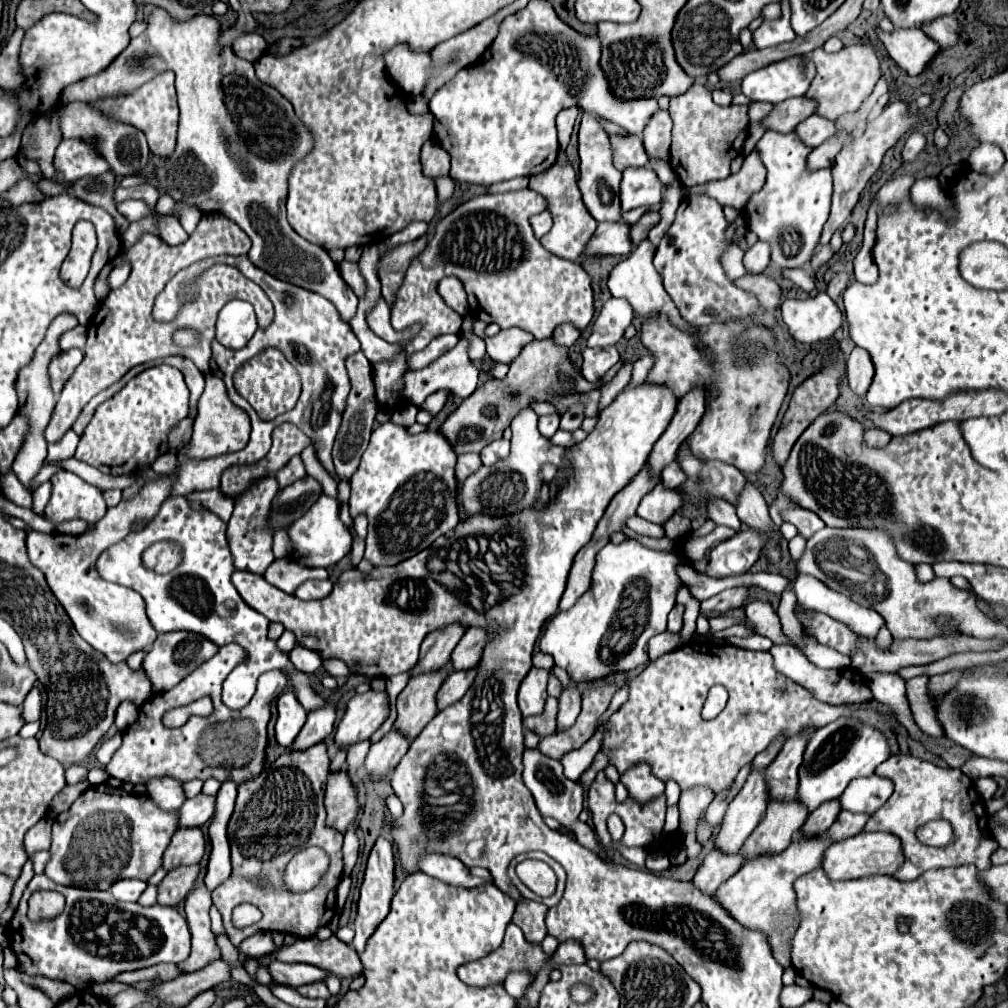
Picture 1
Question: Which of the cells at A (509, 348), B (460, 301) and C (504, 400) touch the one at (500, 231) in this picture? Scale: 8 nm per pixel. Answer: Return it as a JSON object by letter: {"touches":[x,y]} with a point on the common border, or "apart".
{"A":{"touches":[520,328]},"B":{"touches":[445,301]},"C":{"touches":[543,338]}}

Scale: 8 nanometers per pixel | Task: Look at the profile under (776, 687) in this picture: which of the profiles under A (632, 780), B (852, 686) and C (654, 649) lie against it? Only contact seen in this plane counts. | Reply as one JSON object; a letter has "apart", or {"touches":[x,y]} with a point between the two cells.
{"A":{"touches":[649,766]},"B":{"touches":[805,687]},"C":{"touches":[664,654]}}

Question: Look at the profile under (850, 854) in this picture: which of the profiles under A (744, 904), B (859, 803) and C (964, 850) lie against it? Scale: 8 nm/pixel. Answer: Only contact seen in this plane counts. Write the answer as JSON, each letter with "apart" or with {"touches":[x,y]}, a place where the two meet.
{"A":{"touches":[825,851]},"B":"apart","C":{"touches":[900,841]}}

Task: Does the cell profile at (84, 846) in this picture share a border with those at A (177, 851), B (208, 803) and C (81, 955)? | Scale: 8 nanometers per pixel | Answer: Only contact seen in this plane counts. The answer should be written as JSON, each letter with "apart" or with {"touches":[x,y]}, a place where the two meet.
{"A":{"touches":[167,846]},"B":{"touches":[178,818]},"C":{"touches":[73,886]}}

